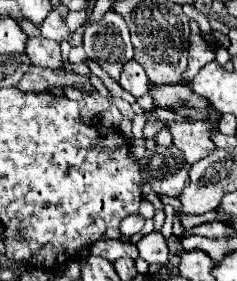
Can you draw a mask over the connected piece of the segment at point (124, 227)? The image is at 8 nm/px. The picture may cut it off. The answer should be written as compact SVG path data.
M130 214L126 220L122 220L122 224L120 224L120 232L122 232L126 238L132 238L132 236L140 234L144 222L146 222L144 216L140 216L140 214Z

